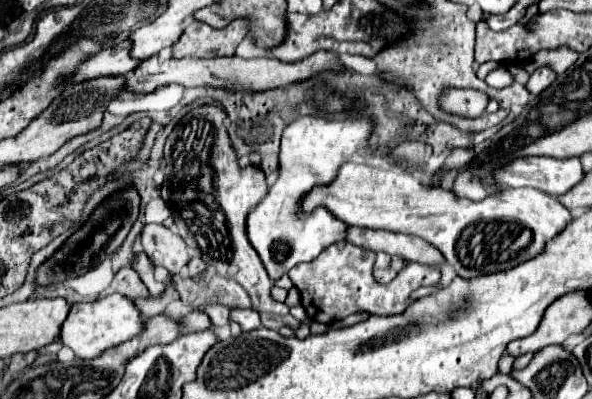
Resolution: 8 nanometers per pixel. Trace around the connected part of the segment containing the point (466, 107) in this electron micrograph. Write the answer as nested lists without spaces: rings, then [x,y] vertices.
[[[455,89],[443,93],[443,109],[455,115],[463,117],[479,117],[485,113],[485,107],[489,103],[487,93],[477,89]]]

